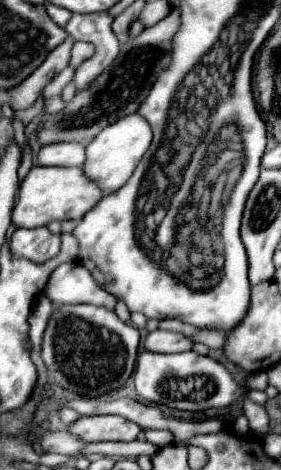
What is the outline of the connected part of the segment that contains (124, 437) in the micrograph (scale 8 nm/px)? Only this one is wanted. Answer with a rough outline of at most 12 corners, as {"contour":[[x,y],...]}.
{"contour":[[83,415],[67,427],[85,443],[133,441],[141,427],[119,415]]}

